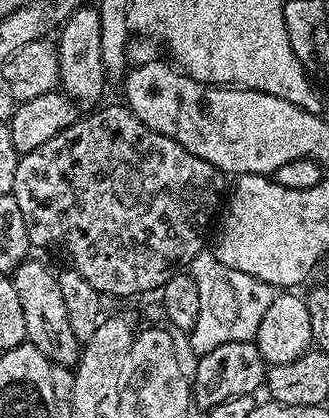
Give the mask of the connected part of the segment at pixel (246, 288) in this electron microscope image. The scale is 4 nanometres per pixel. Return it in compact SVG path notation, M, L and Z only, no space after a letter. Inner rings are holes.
M202 252L193 257L191 273L195 284L199 284L201 301L201 319L195 324L192 337L202 338L205 350L214 350L219 344L256 339L259 324L273 303L275 287L255 276L247 276L247 272L227 268L213 252Z

